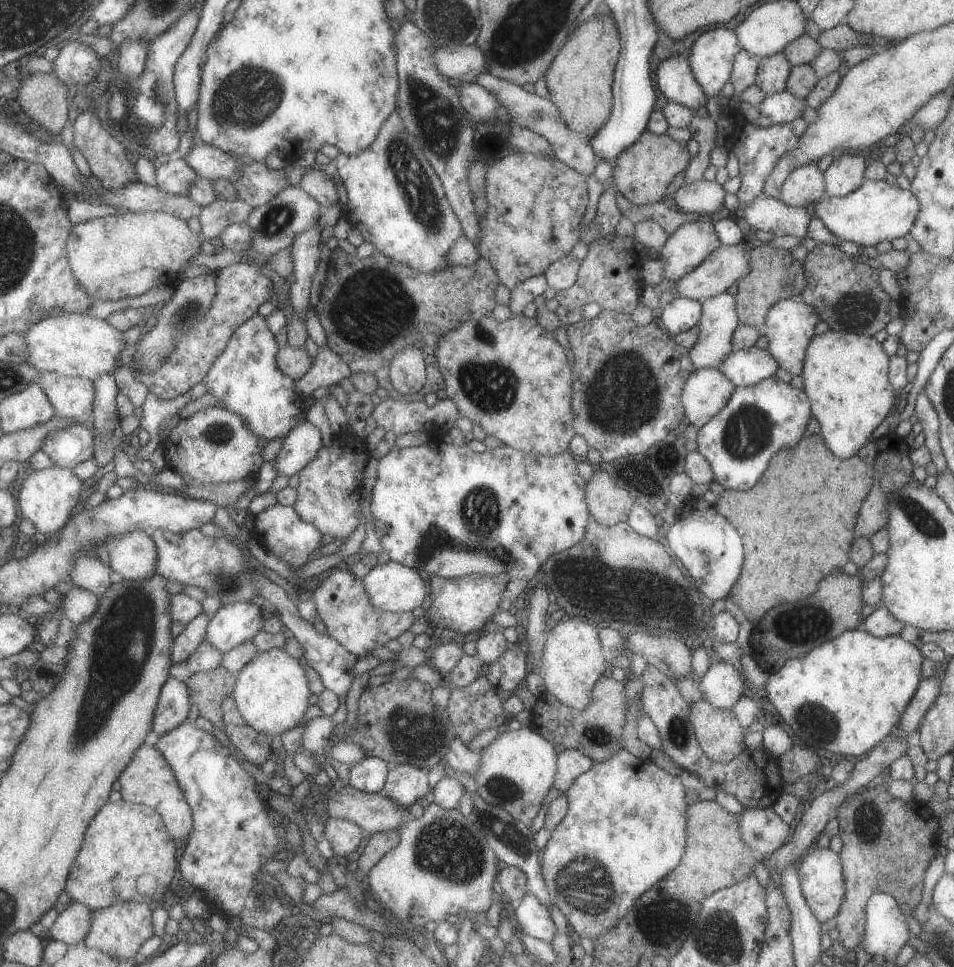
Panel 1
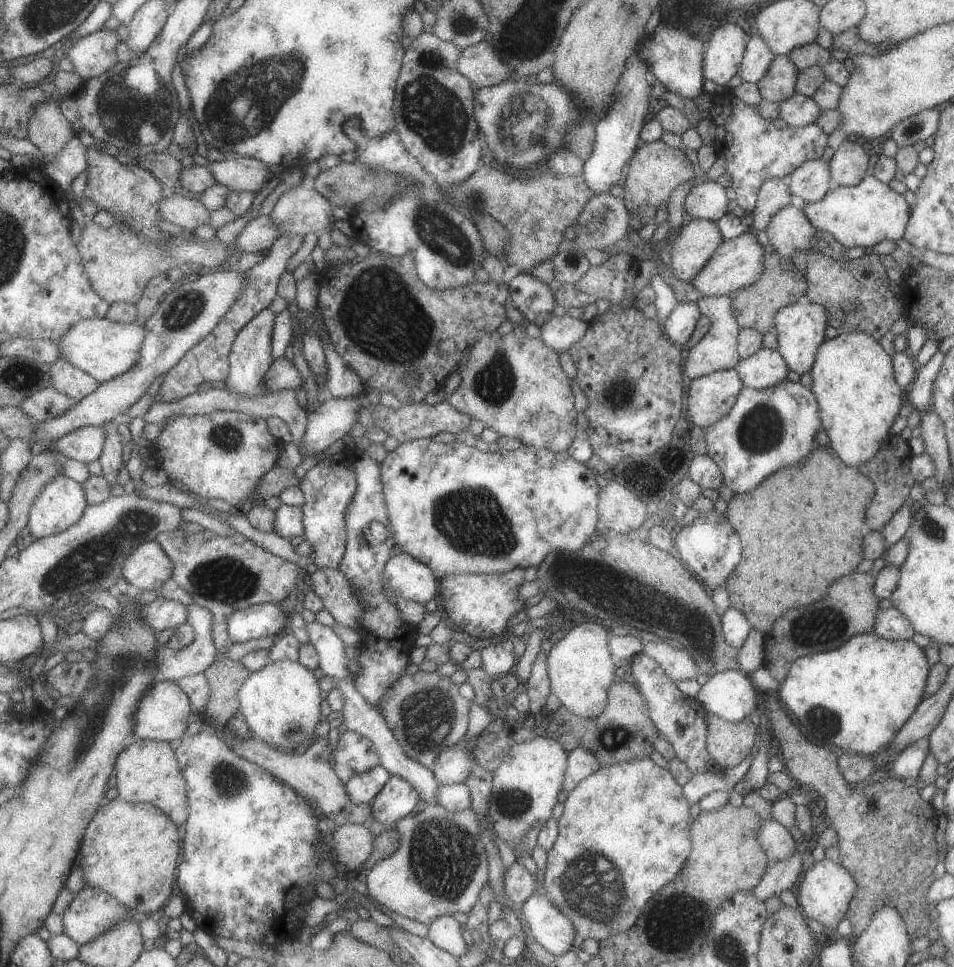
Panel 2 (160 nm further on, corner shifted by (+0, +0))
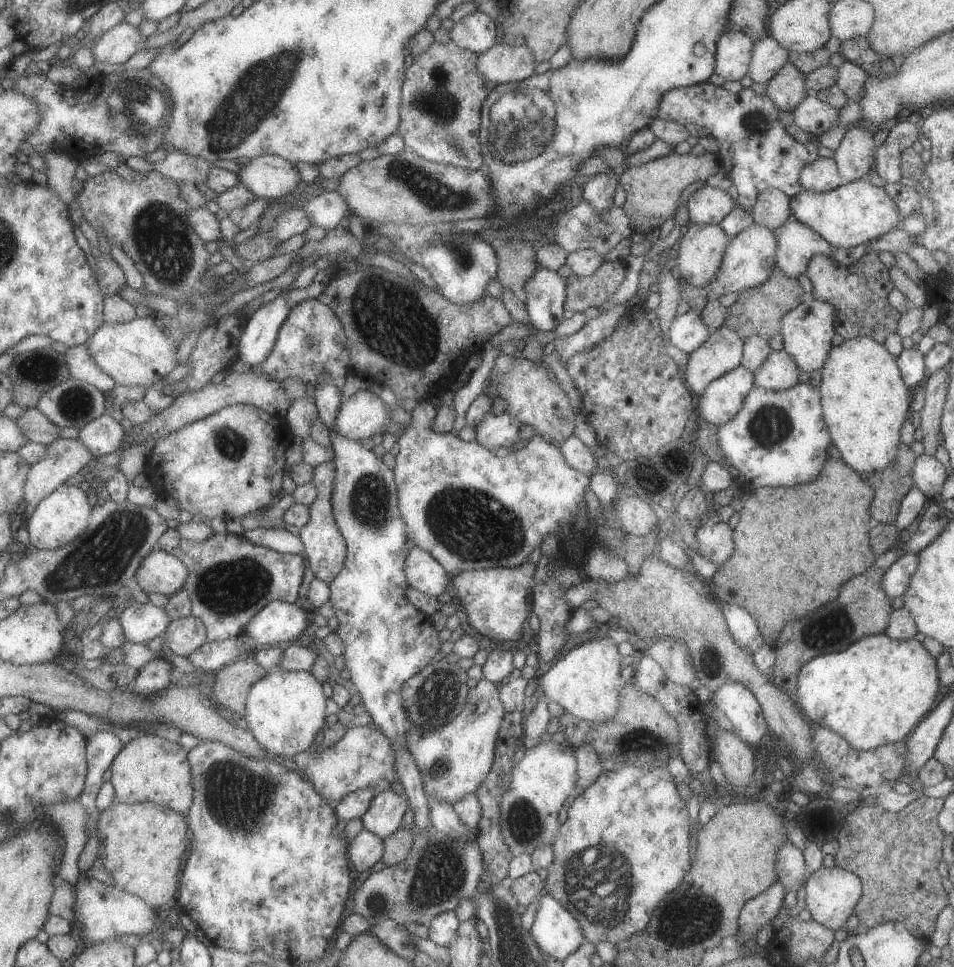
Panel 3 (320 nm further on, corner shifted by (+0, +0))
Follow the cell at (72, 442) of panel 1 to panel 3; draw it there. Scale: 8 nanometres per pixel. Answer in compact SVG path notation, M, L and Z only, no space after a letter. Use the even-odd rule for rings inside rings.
M109 413L79 430L79 439L85 441L96 456L117 453L126 435L123 424L117 422Z

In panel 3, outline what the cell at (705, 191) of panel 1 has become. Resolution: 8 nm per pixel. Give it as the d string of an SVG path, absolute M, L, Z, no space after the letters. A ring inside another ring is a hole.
M703 185L686 200L689 221L698 225L718 225L736 206L726 190Z

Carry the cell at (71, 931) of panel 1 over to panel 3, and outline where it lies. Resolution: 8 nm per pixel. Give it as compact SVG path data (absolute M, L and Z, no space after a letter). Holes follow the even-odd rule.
M85 872L75 877L75 885L77 893L76 926L82 931L84 942L102 943L115 940L119 936L127 936L127 934L141 937L149 934L151 930L159 928L157 908L152 907L144 898L117 886L103 884L103 882L89 877Z

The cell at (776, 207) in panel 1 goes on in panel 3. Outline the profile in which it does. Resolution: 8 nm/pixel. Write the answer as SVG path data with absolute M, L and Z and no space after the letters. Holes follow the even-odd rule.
M799 221L782 224L773 230L776 236L777 265L785 276L797 279L806 271L809 259L816 254L831 256L833 247L814 230Z

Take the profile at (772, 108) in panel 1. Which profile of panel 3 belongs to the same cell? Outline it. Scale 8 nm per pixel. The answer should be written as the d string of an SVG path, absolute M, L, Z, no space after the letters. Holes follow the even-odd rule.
M807 96L794 108L793 124L801 130L819 137L832 126L837 126L838 110L830 104L821 102L813 96Z

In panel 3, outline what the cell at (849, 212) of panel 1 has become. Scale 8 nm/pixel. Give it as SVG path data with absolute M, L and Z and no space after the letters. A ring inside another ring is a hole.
M867 179L845 182L833 190L816 193L802 190L790 197L790 214L802 225L822 236L832 247L853 248L873 241L888 230L900 227L896 204L881 188Z

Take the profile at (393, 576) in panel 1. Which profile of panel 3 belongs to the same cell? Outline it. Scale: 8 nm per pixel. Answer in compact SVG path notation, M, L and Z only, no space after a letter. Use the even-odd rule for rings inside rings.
M417 546L408 550L405 574L409 587L432 597L439 596L449 582L445 569L432 555Z

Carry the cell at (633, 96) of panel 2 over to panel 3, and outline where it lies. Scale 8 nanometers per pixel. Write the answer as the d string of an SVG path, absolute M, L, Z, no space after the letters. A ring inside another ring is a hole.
M611 168L595 175L584 184L582 200L589 203L596 213L606 211L613 205L613 194L617 184L617 175Z

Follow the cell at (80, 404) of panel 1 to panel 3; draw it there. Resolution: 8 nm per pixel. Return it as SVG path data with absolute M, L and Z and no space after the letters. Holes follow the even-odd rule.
M87 343L69 348L65 354L71 377L87 381L104 393L111 392L118 385L118 382L99 366Z

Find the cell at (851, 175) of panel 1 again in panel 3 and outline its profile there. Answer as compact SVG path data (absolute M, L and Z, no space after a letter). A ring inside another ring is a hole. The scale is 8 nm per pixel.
M859 126L844 132L832 159L845 182L866 177L872 170L876 151L873 134Z

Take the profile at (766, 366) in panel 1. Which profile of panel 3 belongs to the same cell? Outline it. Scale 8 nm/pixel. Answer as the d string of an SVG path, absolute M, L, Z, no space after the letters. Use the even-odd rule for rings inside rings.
M783 349L772 350L759 368L752 371L754 386L769 390L785 390L795 386L799 367Z

